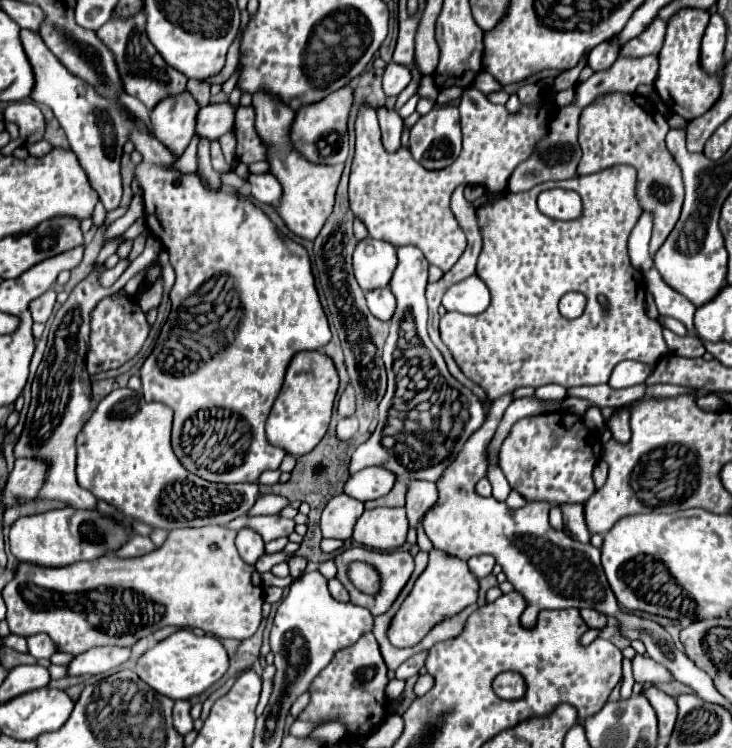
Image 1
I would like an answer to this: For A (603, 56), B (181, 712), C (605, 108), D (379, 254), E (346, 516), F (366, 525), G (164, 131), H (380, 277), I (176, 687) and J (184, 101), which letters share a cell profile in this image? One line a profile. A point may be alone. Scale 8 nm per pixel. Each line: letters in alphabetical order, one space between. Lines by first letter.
A
B
C
D H
E
F
G J
I

